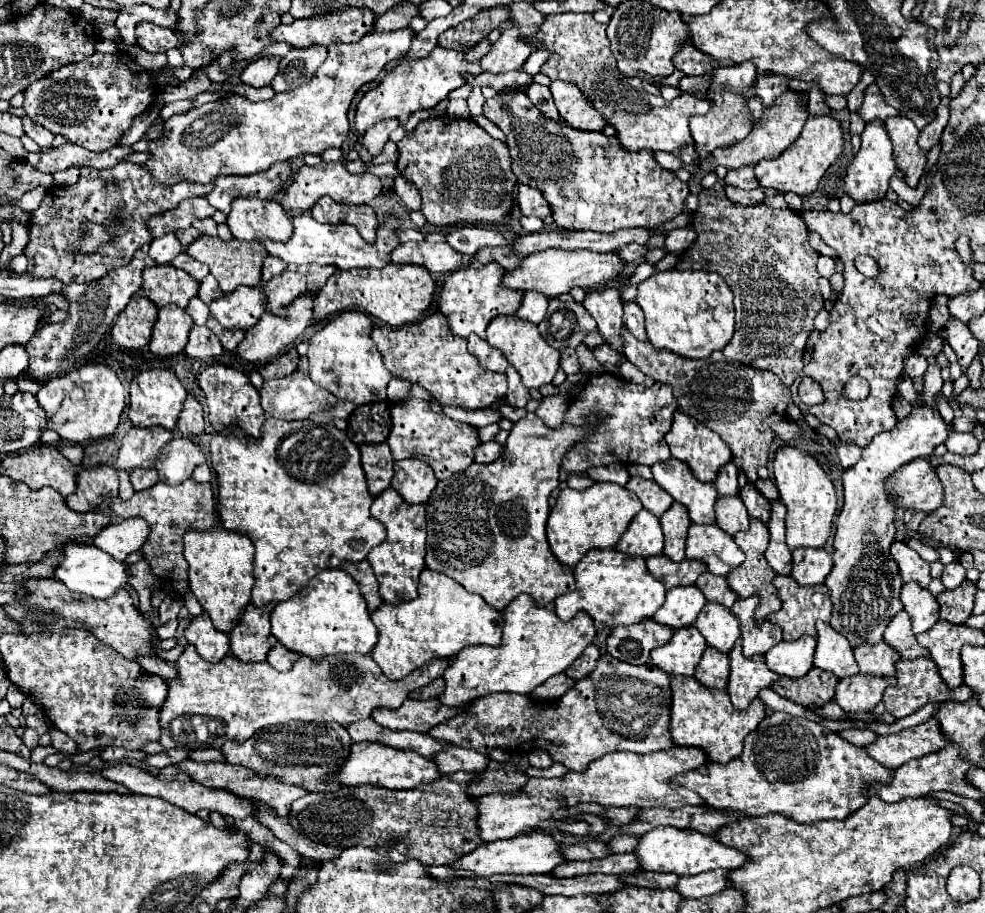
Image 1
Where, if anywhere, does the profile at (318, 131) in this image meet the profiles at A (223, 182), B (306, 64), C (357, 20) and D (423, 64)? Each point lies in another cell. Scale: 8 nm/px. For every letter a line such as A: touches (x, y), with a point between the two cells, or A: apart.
A: touches (250, 174)
B: touches (310, 77)
C: touches (349, 43)
D: touches (389, 66)

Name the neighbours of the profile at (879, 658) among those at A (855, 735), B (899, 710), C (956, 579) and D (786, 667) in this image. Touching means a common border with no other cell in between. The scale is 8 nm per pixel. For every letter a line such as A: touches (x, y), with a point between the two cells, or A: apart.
A: apart
B: touches (895, 664)
C: apart
D: apart

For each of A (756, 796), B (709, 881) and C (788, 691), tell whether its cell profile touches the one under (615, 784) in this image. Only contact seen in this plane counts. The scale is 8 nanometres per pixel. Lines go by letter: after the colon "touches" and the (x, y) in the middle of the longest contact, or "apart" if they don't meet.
A: touches (689, 788)
B: apart
C: apart

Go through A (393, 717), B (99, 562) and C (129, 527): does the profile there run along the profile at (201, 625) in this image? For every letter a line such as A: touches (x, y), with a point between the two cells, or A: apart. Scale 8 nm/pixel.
A: apart
B: apart
C: apart

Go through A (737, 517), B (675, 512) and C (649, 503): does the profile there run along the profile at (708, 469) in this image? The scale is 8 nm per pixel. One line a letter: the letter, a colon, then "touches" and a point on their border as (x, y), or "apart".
A: apart
B: apart
C: apart

